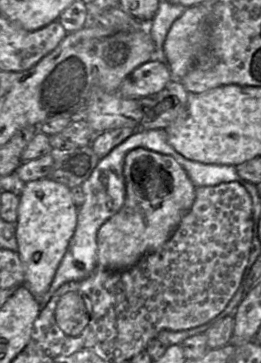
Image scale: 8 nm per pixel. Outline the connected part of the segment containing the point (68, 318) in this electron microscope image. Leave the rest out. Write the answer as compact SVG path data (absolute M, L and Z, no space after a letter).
M76 292L64 294L57 303L55 319L66 335L80 335L90 321L83 296Z

